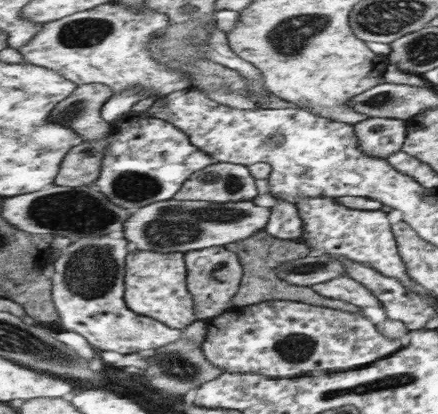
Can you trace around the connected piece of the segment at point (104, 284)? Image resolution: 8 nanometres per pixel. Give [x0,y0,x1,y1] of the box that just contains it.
[53,235,184,356]

